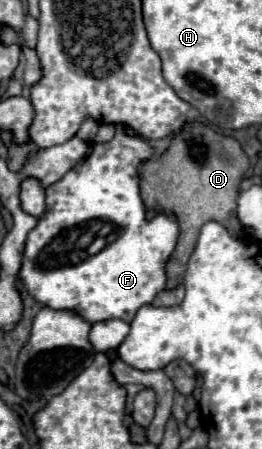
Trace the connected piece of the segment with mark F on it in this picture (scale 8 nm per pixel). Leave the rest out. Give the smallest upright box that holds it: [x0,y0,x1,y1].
[19,125,177,322]

